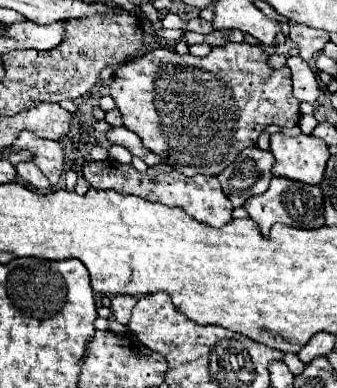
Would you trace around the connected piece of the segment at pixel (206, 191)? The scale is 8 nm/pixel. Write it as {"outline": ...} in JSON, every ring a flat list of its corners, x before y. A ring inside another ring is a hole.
{"outline":[[109,159,85,161,81,171,93,189,115,189,117,193,123,195,137,195,147,201,159,201,169,207,181,207,187,211,187,215,191,215,199,223,207,223,211,227,223,227,225,223,231,221,231,201,223,197,217,177,203,177,203,175,185,177,177,173,173,167,163,163,157,167,149,167,147,173,139,173,133,165,123,165]]}

